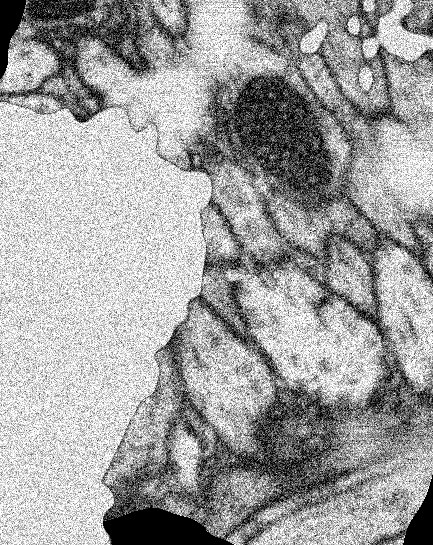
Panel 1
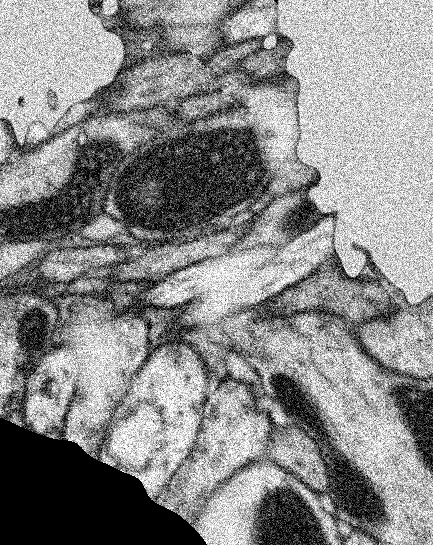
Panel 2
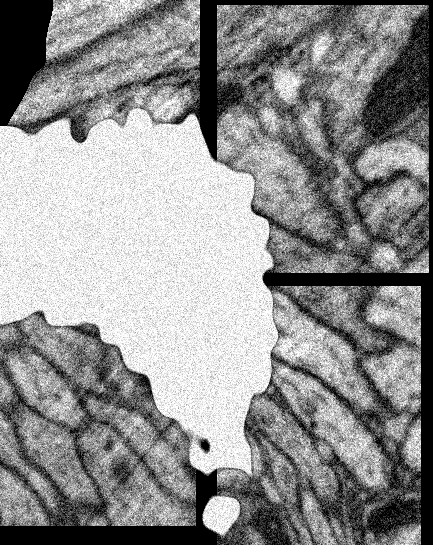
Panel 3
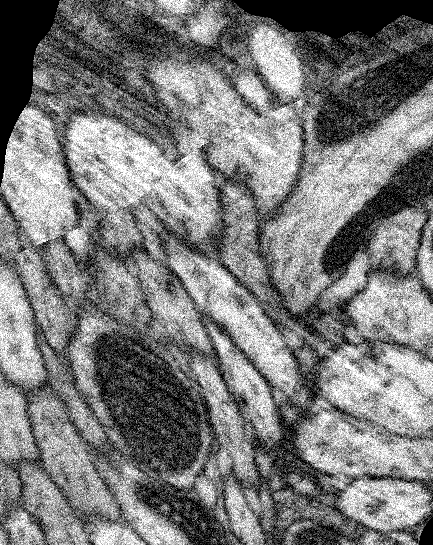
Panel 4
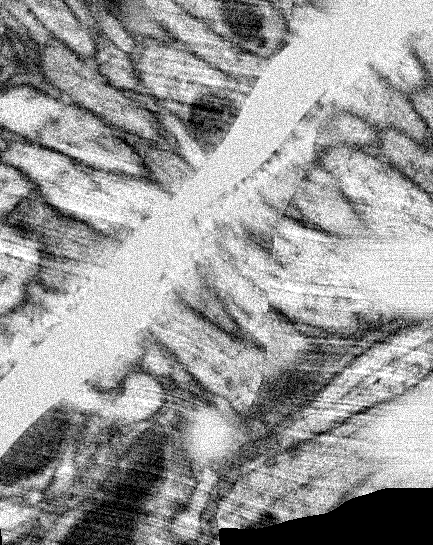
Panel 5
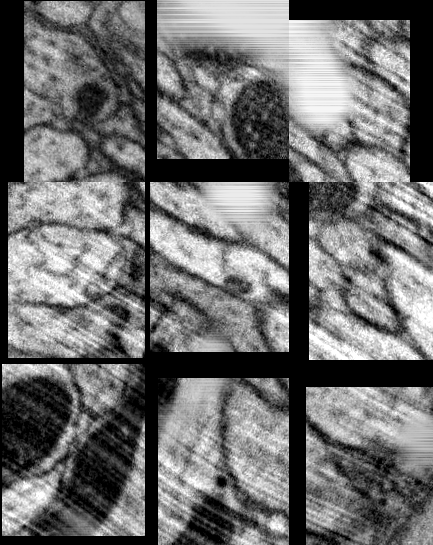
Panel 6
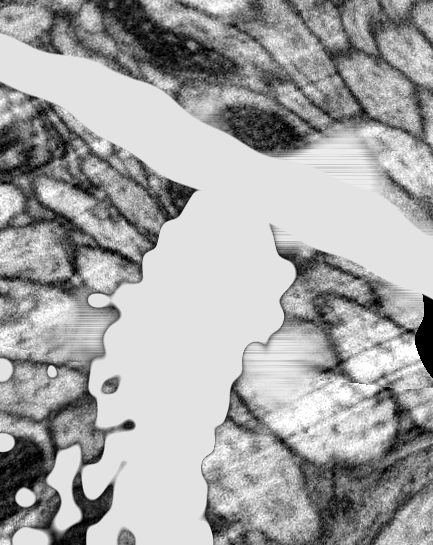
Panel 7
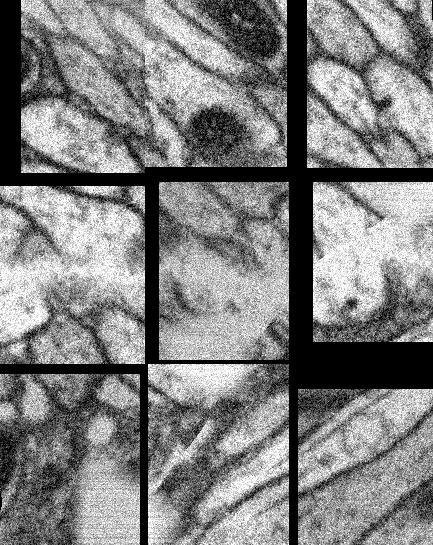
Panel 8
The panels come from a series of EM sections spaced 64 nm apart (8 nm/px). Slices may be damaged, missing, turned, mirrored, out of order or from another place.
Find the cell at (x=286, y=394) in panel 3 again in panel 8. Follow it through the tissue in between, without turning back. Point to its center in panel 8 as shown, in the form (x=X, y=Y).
(x=87, y=144)

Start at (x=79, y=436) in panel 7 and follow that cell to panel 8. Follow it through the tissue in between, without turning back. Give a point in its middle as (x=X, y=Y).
(x=64, y=351)

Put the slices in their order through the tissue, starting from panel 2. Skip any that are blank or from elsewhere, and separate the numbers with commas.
2, 4, 6, 7, 1, 3, 5, 8

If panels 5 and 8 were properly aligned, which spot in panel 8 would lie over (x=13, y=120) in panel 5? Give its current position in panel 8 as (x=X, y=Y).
(x=44, y=141)

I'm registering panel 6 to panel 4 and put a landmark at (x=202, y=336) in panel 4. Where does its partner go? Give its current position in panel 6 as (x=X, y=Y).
(x=261, y=239)

